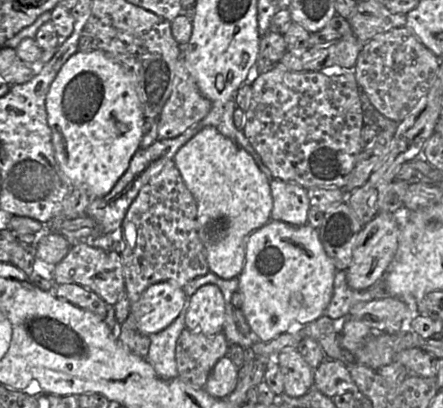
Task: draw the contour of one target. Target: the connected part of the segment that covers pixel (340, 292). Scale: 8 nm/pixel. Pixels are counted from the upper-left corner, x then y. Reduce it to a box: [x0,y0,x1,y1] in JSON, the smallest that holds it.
[324,270,390,320]

